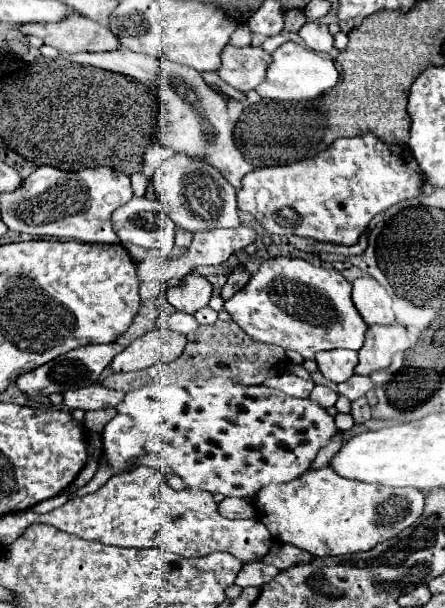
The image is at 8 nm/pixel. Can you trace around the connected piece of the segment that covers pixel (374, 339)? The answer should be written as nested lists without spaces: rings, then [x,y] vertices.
[[[396,323],[372,327],[388,327],[388,333],[366,333],[366,343],[360,349],[360,363],[356,367],[358,375],[370,375],[376,369],[388,367],[398,351],[408,349],[408,343],[402,341],[412,341],[406,333],[408,329],[398,327]]]

